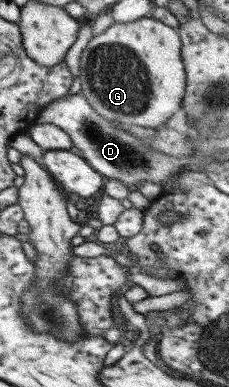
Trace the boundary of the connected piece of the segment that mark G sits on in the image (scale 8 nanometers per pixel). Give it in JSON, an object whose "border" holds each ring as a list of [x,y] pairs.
{"border":[[[153,16],[113,23],[104,32],[94,36],[82,52],[79,67],[82,87],[79,93],[95,108],[99,116],[111,122],[119,122],[125,127],[140,126],[155,130],[164,127],[167,120],[182,109],[185,96],[186,72],[181,49],[178,31]]]}

